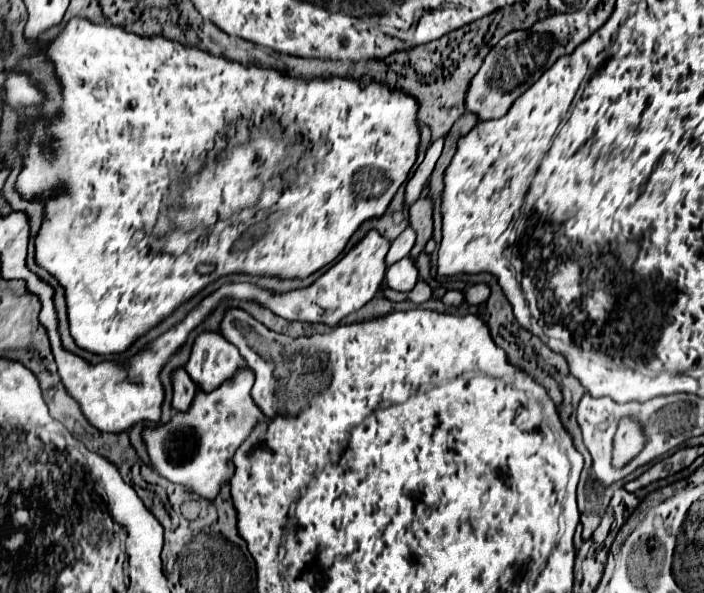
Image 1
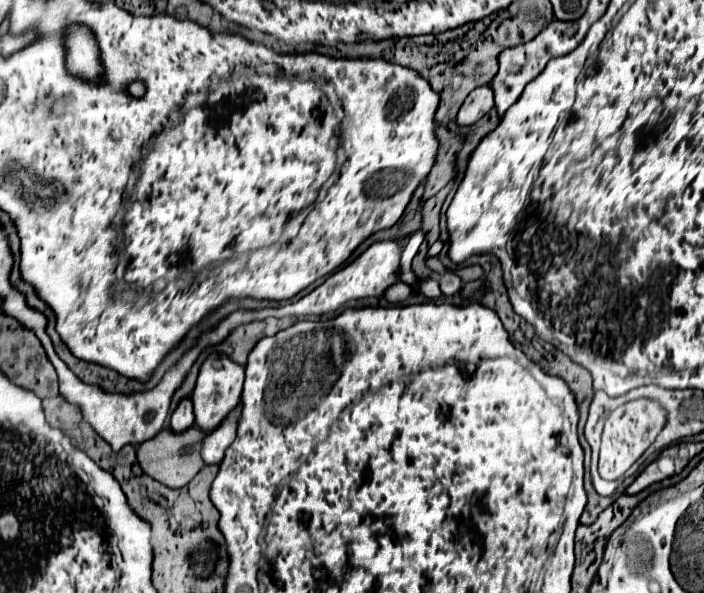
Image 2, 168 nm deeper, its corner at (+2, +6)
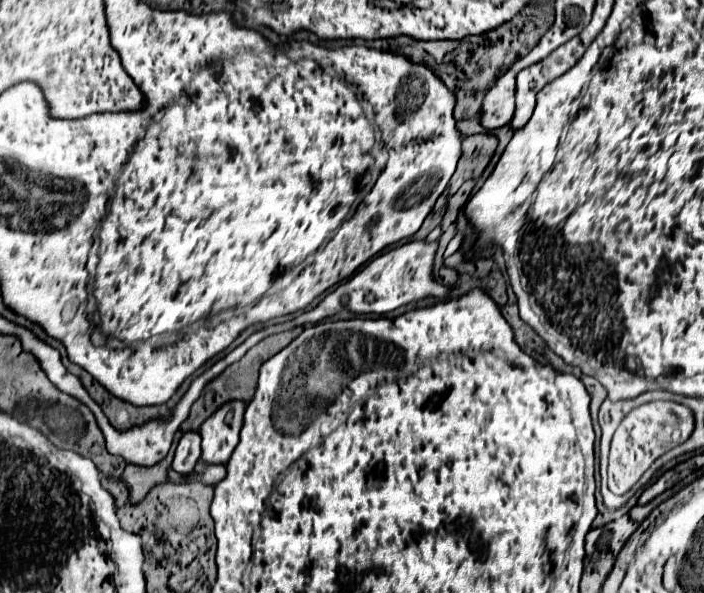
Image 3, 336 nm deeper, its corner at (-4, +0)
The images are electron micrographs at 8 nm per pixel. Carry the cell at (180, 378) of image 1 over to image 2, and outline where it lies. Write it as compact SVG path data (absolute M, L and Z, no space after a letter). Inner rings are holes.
M183 399L179 403L179 407L175 409L175 413L171 415L171 431L173 433L183 433L187 431L191 425L193 425L193 405L191 405L191 399Z

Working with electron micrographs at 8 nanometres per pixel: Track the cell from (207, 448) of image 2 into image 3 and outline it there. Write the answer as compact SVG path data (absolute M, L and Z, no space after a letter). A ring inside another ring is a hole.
M207 465L205 473L203 473L203 483L209 483L209 485L217 485L227 473L227 467L225 465Z

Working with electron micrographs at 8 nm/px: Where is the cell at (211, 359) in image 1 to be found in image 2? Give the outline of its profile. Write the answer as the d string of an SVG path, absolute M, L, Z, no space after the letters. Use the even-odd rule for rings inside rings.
M211 355L203 363L191 401L193 401L193 411L195 411L195 425L205 435L215 431L227 419L227 415L237 407L237 403L241 399L243 379L245 379L245 369L243 367L235 367L235 363L231 363L231 359L223 359L223 357Z

